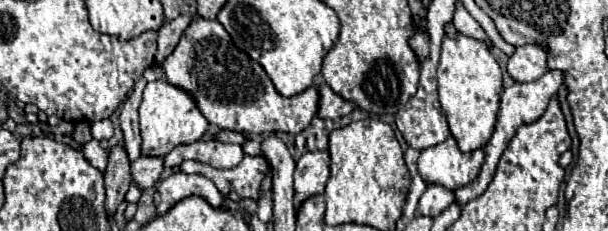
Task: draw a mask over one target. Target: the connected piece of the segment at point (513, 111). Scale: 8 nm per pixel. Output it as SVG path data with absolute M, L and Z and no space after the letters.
M547 71L547 73L545 73L541 79L537 79L537 81L531 81L531 83L513 83L511 87L507 87L507 89L503 91L503 95L501 95L501 111L499 111L499 115L497 115L497 125L495 125L495 131L493 131L489 143L485 145L485 163L483 163L483 167L481 167L481 173L479 173L479 177L477 177L475 181L471 181L469 185L465 185L465 187L461 187L461 189L455 191L455 199L461 201L461 205L465 205L467 201L479 197L479 195L487 189L487 185L493 181L493 175L495 175L499 157L501 157L501 153L505 151L505 147L509 145L509 141L513 139L515 129L521 127L521 125L527 125L527 123L537 121L537 119L545 113L545 109L547 109L551 97L557 93L557 89L559 89L561 83L563 83L561 73L557 73L557 71Z

